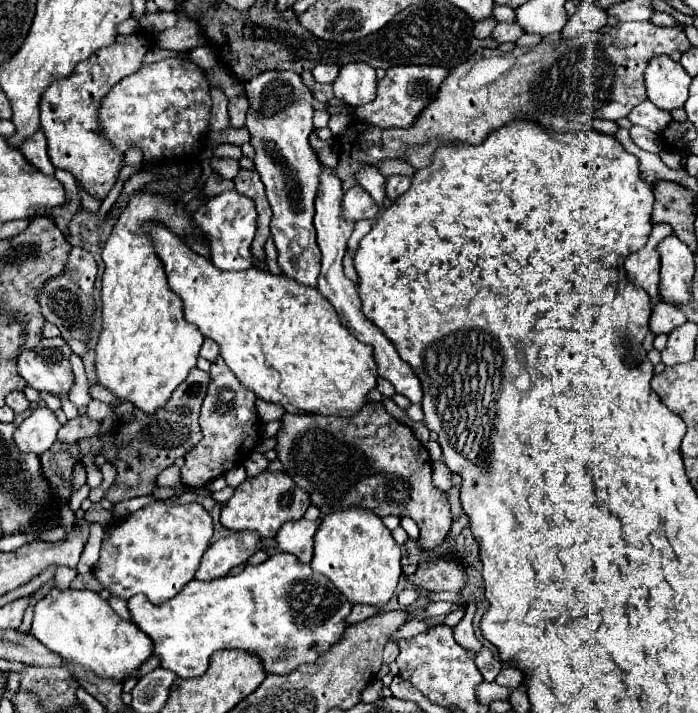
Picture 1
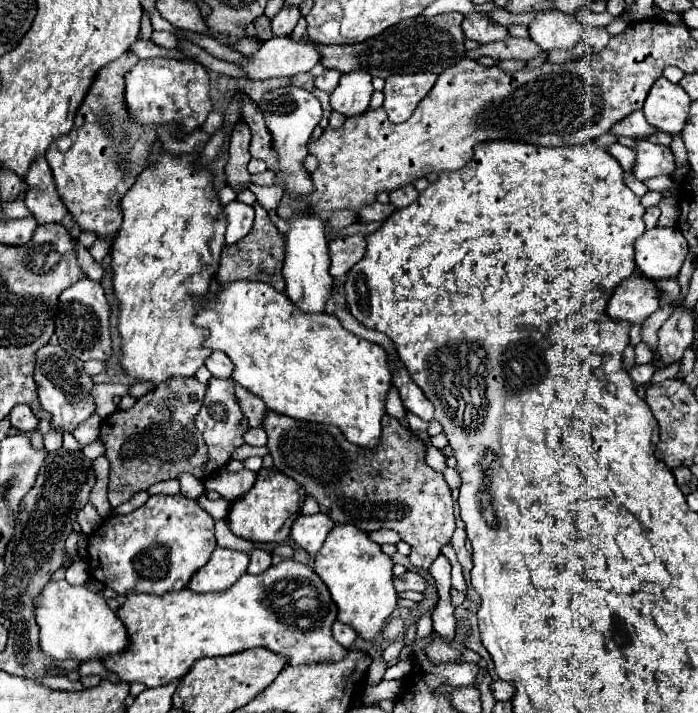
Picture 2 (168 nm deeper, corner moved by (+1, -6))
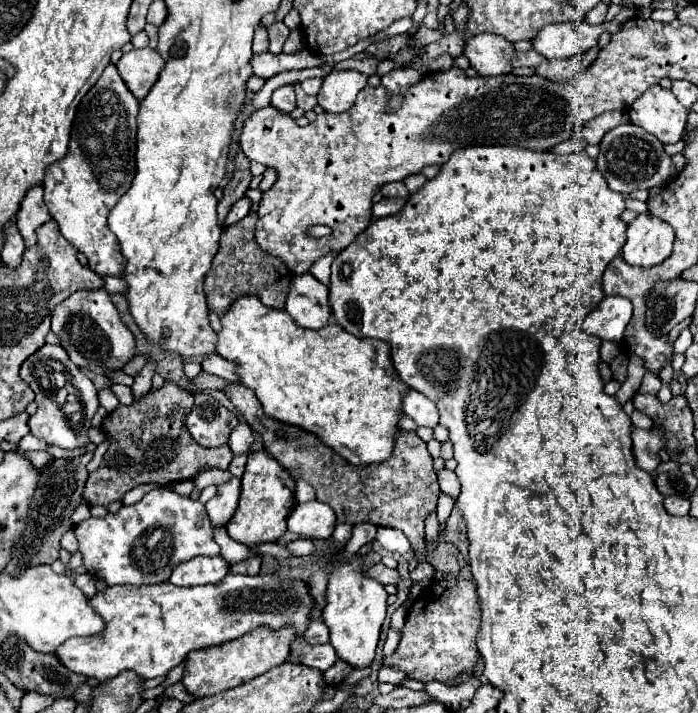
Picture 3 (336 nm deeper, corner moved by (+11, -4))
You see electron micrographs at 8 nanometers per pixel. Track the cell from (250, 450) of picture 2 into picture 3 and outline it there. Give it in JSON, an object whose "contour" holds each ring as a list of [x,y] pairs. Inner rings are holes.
{"contour":[[[165,380],[161,388],[151,388],[133,404],[119,406],[107,414],[101,430],[109,438],[111,446],[103,456],[101,466],[89,474],[83,498],[91,504],[107,506],[115,500],[121,500],[125,492],[145,482],[171,484],[179,480],[193,480],[207,466],[227,468],[233,458],[233,452],[227,444],[205,450],[187,434],[185,418],[191,406],[193,394],[181,388],[177,382]]]}

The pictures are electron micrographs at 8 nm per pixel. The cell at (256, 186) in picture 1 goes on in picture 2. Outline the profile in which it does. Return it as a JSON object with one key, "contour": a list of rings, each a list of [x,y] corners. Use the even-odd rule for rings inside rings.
{"contour":[[[259,202],[253,208],[255,208],[255,224],[253,224],[251,232],[243,240],[223,248],[221,266],[219,266],[215,278],[221,286],[227,286],[235,280],[255,280],[255,282],[265,282],[271,288],[283,292],[285,290],[285,280],[283,280],[283,272],[281,272],[283,270],[283,260],[285,260],[283,234],[279,234],[275,224],[271,222],[267,210]]]}

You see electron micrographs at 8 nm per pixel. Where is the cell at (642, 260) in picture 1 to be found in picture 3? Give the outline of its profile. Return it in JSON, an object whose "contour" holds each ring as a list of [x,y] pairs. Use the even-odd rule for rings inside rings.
{"contour":[[[605,296],[599,306],[579,324],[591,336],[599,336],[603,340],[621,340],[631,316],[633,304],[627,298]]]}

